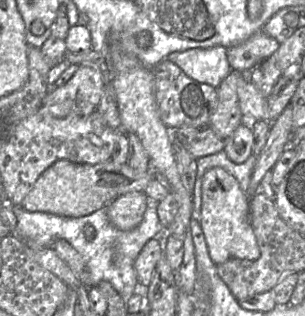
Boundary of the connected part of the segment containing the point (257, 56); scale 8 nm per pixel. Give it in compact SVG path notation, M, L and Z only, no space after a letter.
M263 31L257 32L245 42L227 49L227 59L232 70L250 72L253 68L271 57L280 43Z

